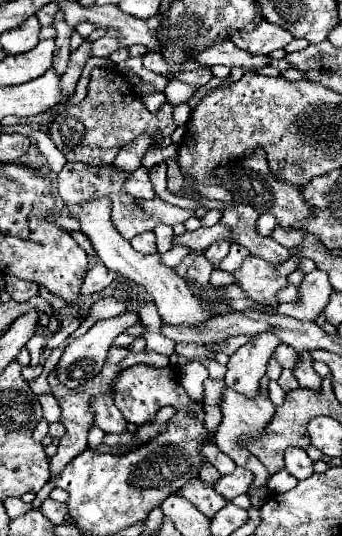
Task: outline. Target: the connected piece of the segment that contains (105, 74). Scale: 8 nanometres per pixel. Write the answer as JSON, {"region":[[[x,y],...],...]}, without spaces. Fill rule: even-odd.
{"region":[[[95,68],[85,100],[75,106],[67,106],[47,128],[47,134],[69,162],[103,166],[111,164],[115,154],[135,136],[147,134],[155,140],[155,136],[159,134],[171,136],[175,128],[177,124],[173,120],[173,106],[169,102],[165,102],[159,108],[159,112],[153,114],[145,108],[141,96],[133,88],[133,84],[125,78],[123,72],[115,72],[109,68]]]}

